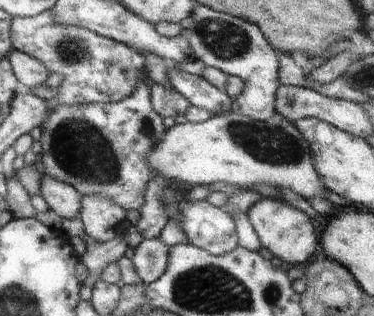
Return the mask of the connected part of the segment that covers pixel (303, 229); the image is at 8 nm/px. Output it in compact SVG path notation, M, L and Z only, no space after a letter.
M261 197L247 211L250 223L256 231L256 235L262 246L270 250L274 257L278 257L284 263L300 265L309 262L316 255L319 255L319 240L314 234L314 227L310 218L304 211L292 207L285 200L272 199L272 197Z

